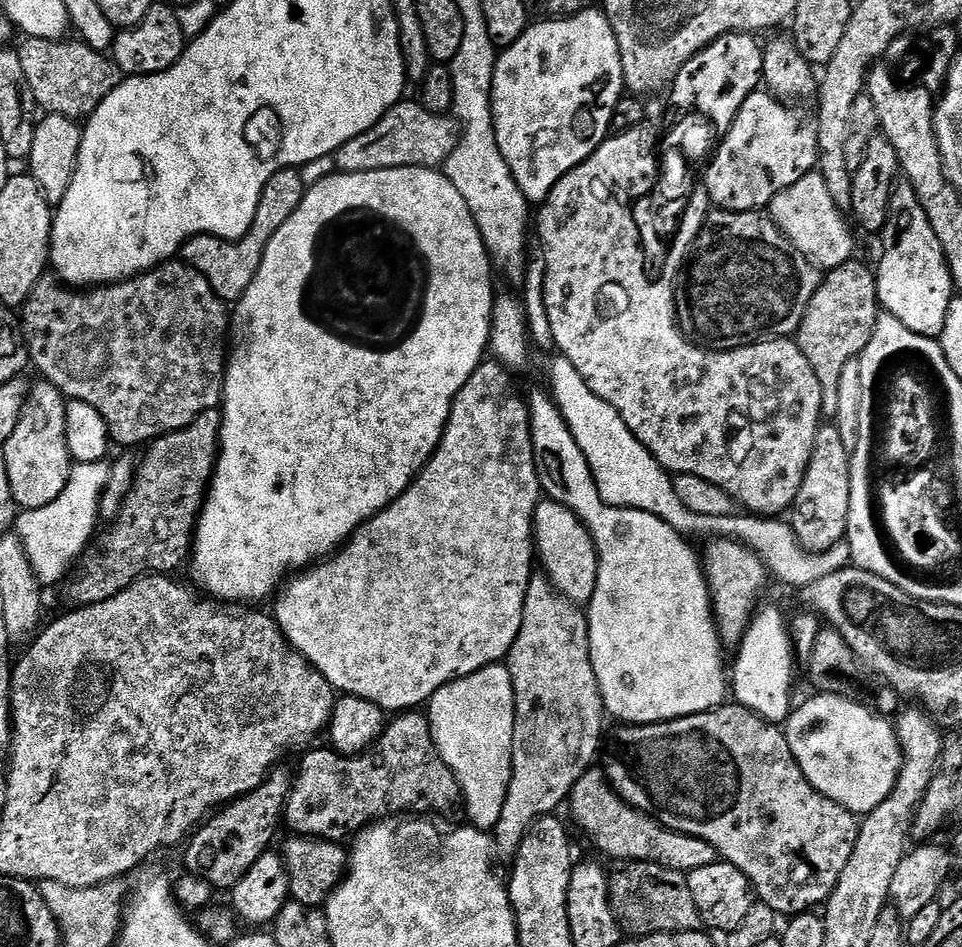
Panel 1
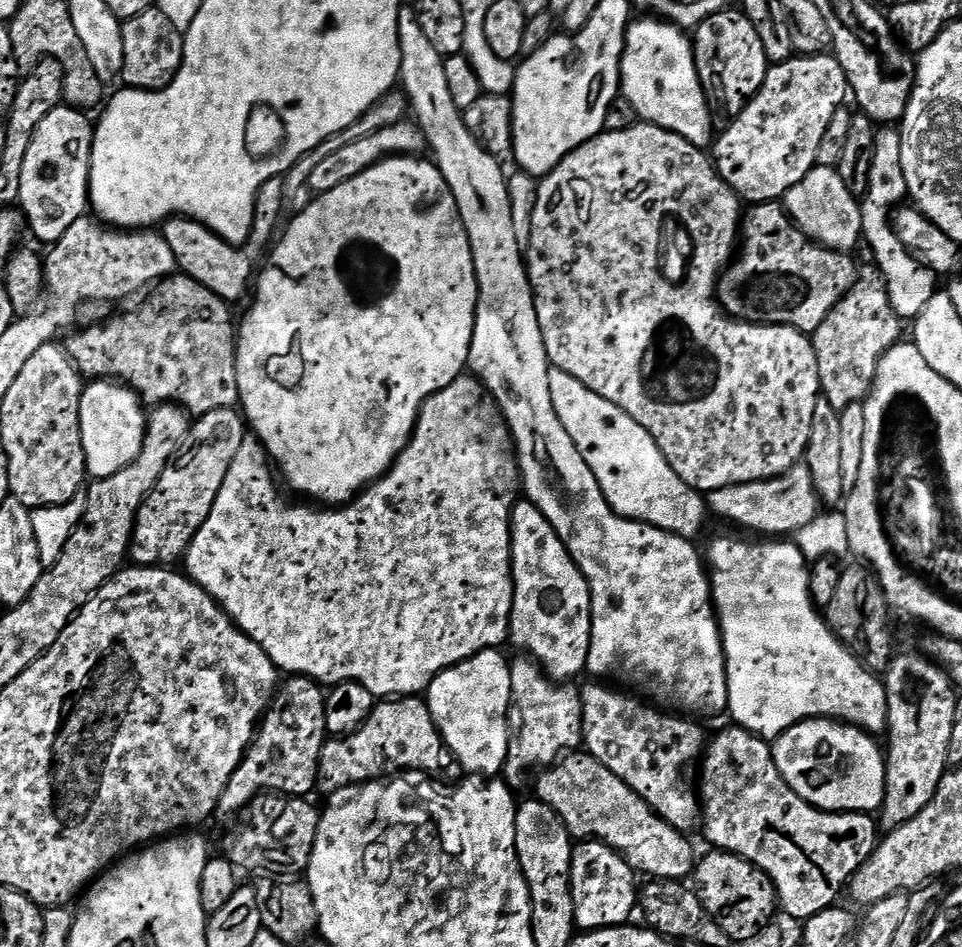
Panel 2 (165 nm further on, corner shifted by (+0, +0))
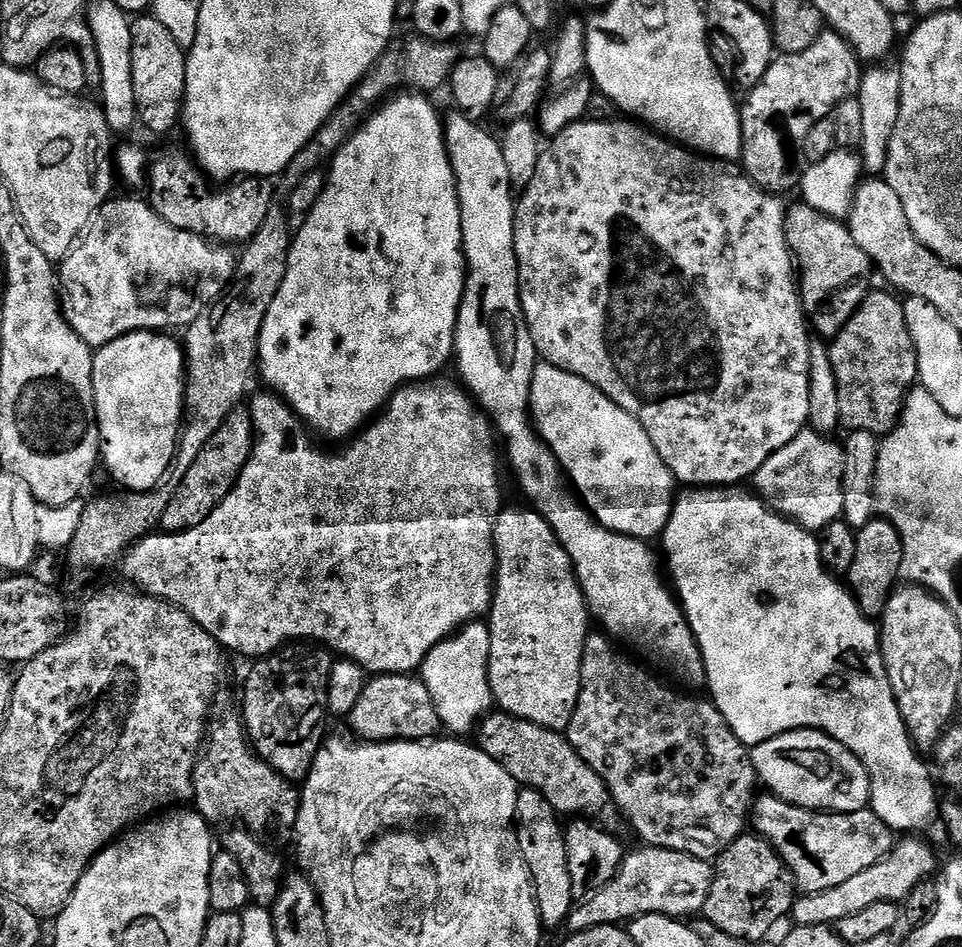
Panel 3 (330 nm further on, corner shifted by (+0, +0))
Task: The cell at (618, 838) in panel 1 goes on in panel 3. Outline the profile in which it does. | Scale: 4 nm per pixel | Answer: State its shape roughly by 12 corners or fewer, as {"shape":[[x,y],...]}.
{"shape":[[493,710],[475,736],[561,817],[619,833],[606,782],[567,735]]}

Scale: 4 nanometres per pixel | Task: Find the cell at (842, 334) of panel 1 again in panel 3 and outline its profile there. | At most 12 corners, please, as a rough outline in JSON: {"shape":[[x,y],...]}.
{"shape":[[869,291],[828,349],[841,425],[895,433],[920,374],[901,297]]}

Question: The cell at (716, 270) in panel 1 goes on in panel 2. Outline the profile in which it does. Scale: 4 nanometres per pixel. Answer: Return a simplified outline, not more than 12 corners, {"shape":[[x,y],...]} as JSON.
{"shape":[[783,203],[743,213],[731,319],[811,334],[857,280]]}

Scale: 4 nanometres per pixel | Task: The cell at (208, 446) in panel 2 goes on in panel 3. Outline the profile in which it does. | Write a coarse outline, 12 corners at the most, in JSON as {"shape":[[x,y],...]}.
{"shape":[[235,408],[182,478],[160,528],[202,526],[238,482],[256,438]]}

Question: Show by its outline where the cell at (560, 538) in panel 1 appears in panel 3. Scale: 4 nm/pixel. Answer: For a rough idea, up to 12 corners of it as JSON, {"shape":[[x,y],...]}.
{"shape":[[531,507],[494,526],[495,707],[564,732],[590,613]]}

